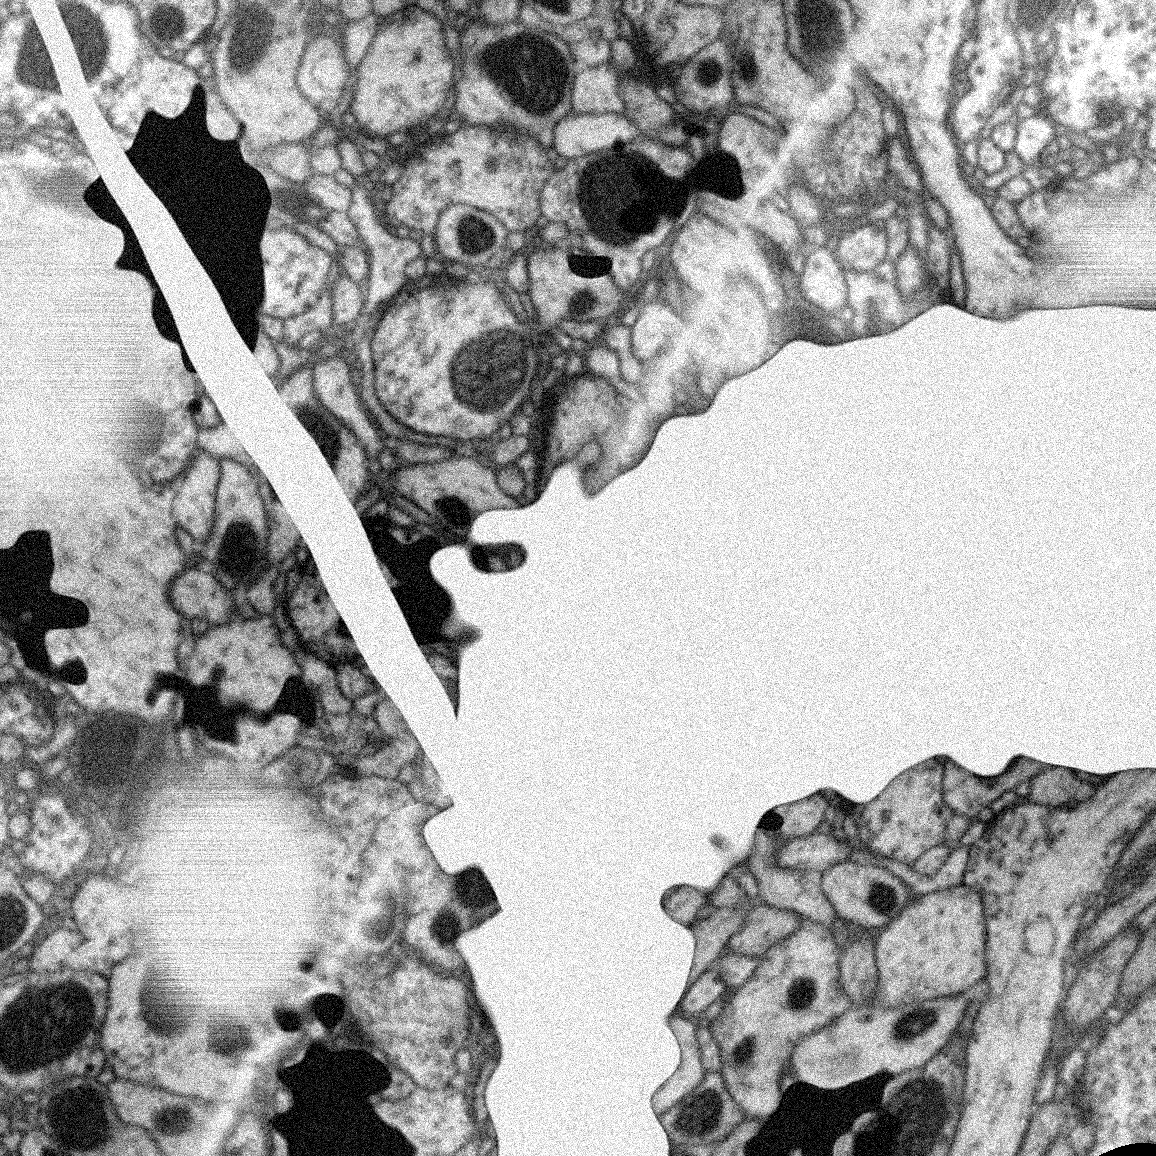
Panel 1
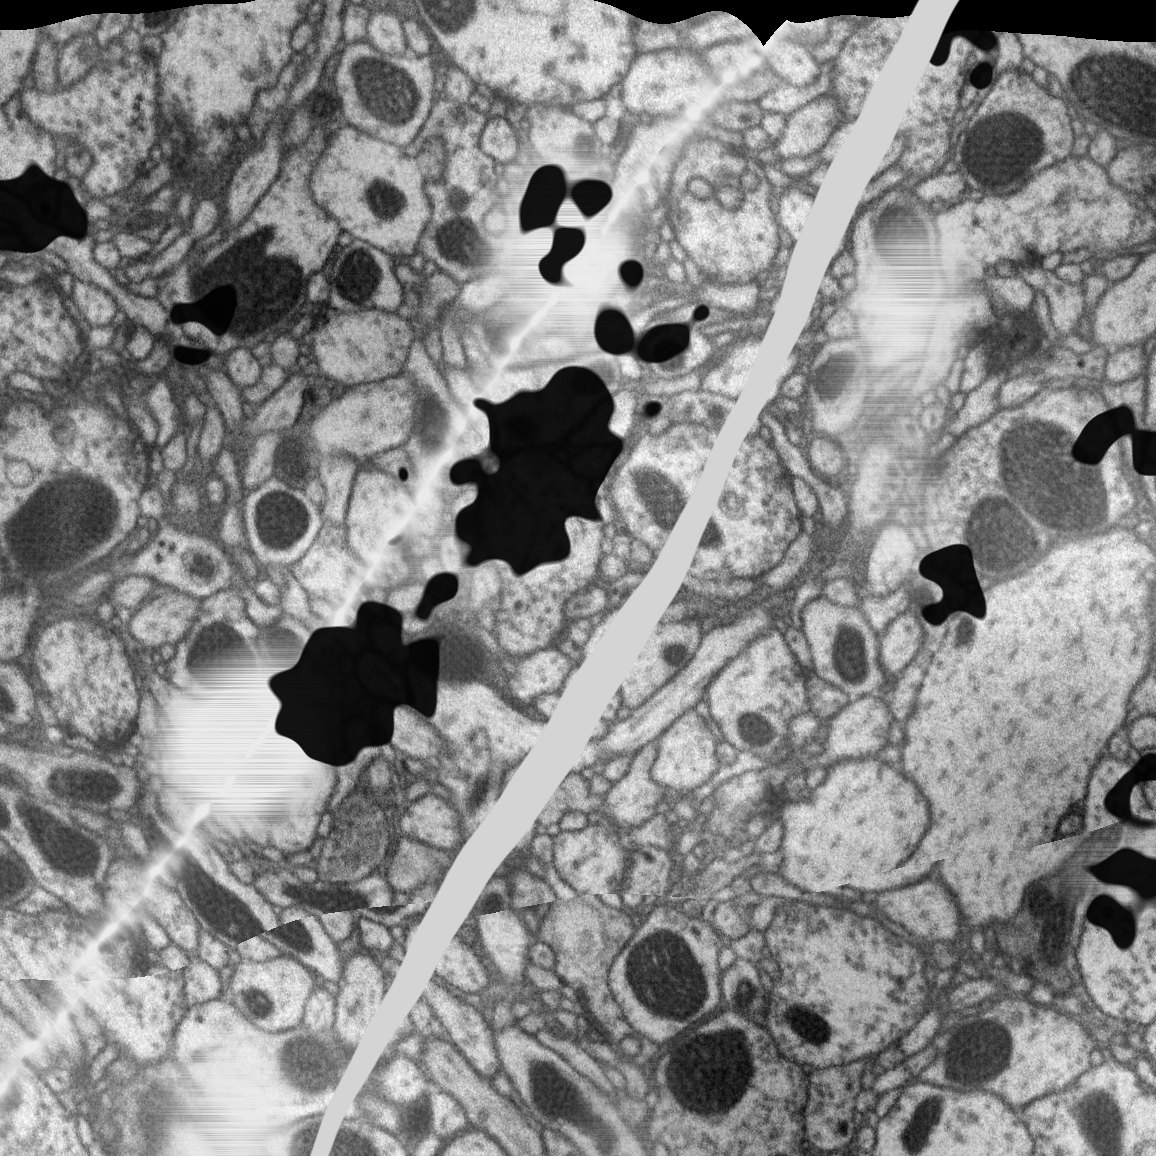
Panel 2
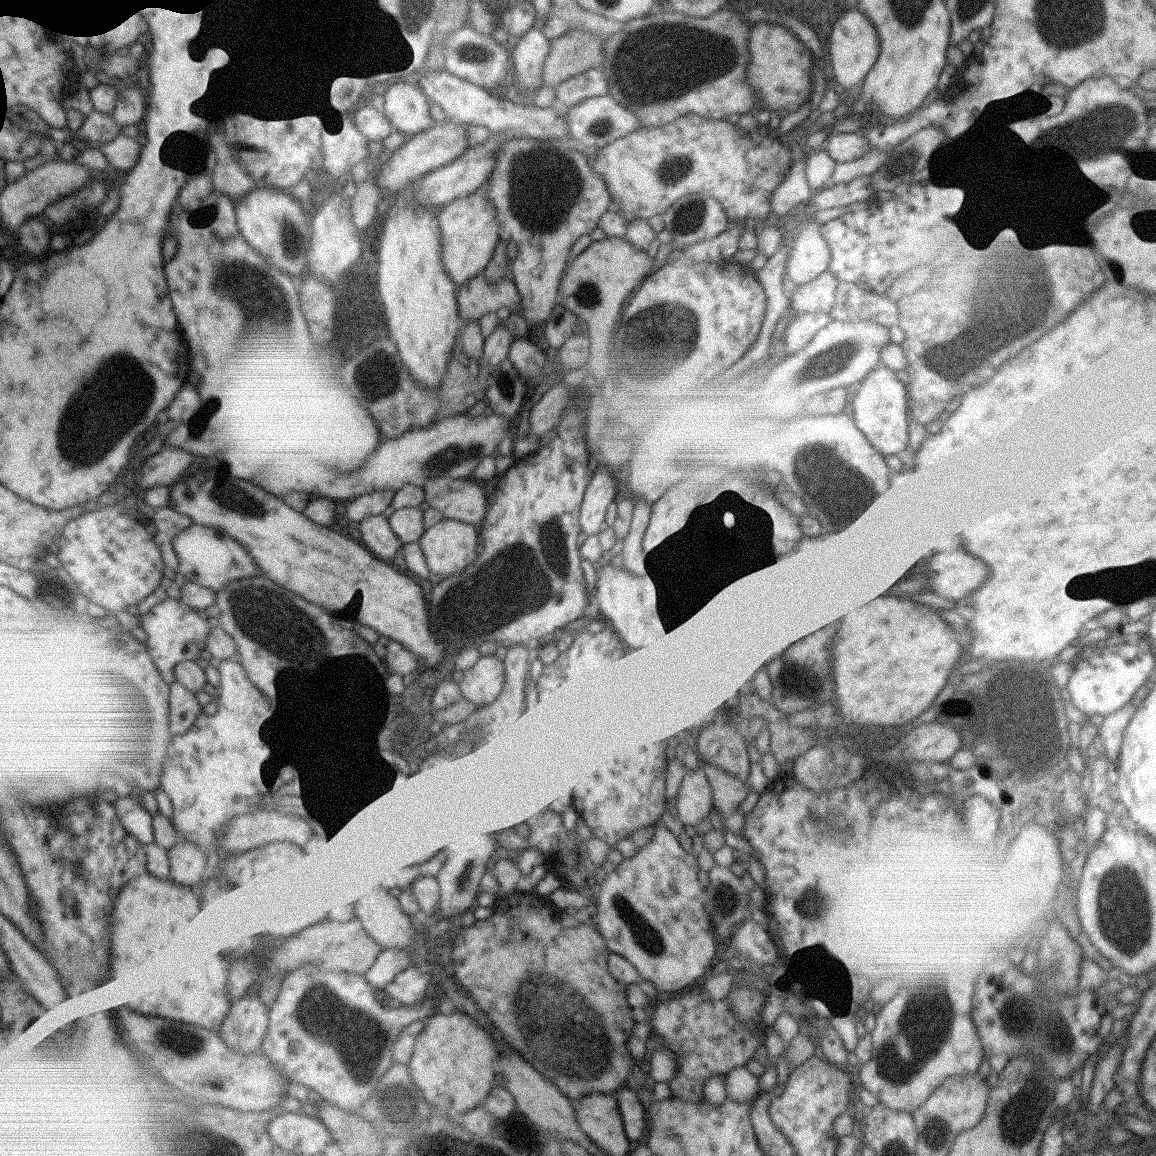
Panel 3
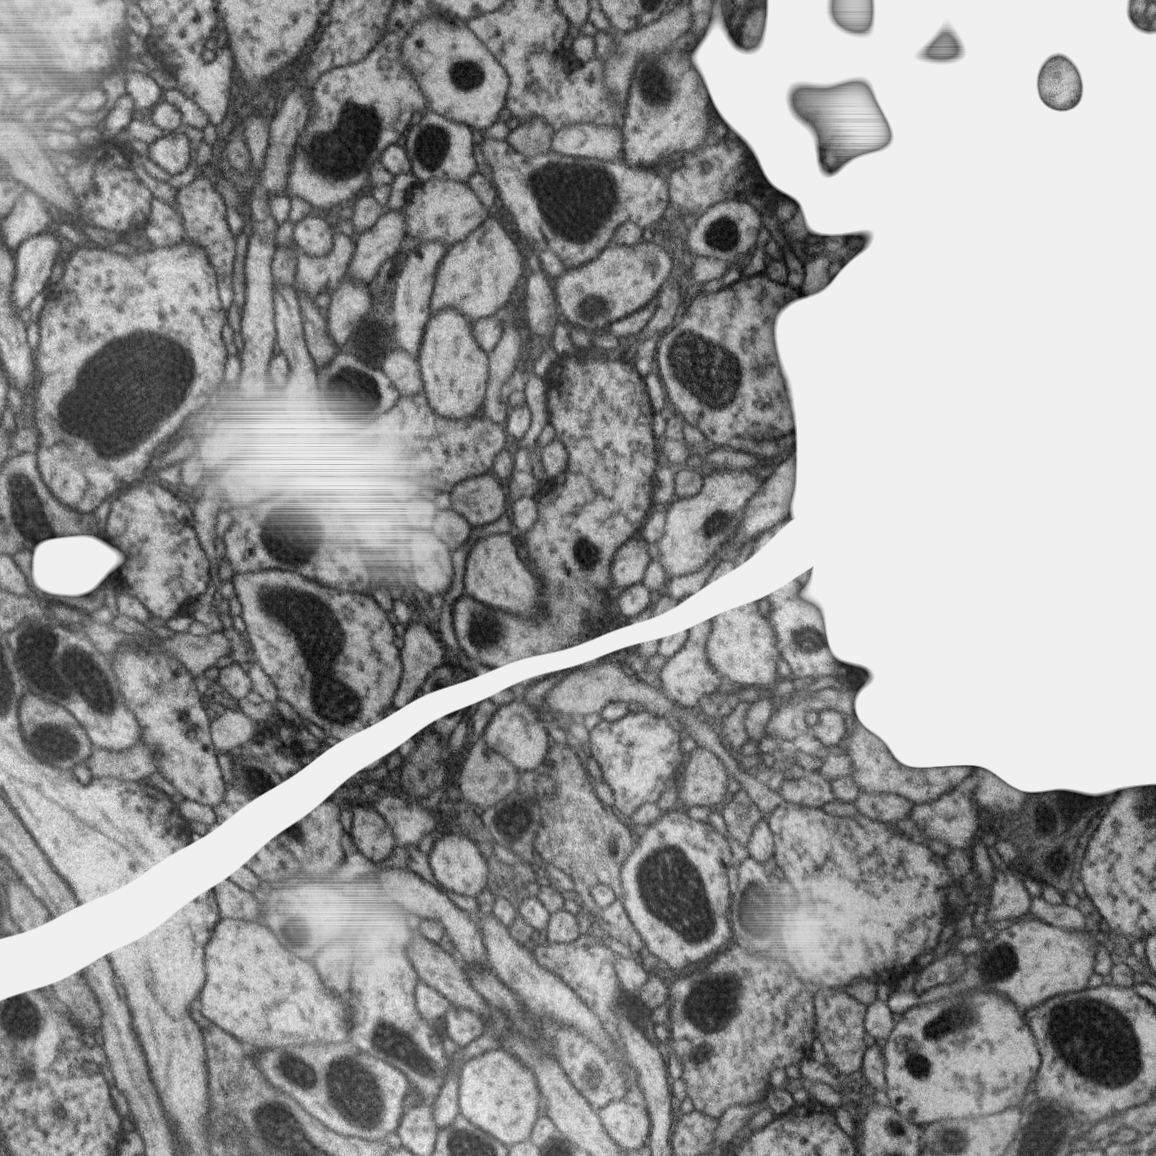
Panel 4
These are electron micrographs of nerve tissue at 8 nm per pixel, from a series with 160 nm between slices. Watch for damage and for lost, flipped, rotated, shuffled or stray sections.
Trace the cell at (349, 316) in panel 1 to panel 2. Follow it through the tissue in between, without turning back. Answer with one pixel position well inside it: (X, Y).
(826, 458)

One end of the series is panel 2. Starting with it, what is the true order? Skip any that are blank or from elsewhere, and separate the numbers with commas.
2, 4, 1, 3

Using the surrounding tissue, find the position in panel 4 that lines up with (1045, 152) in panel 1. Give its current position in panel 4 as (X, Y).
(120, 133)

